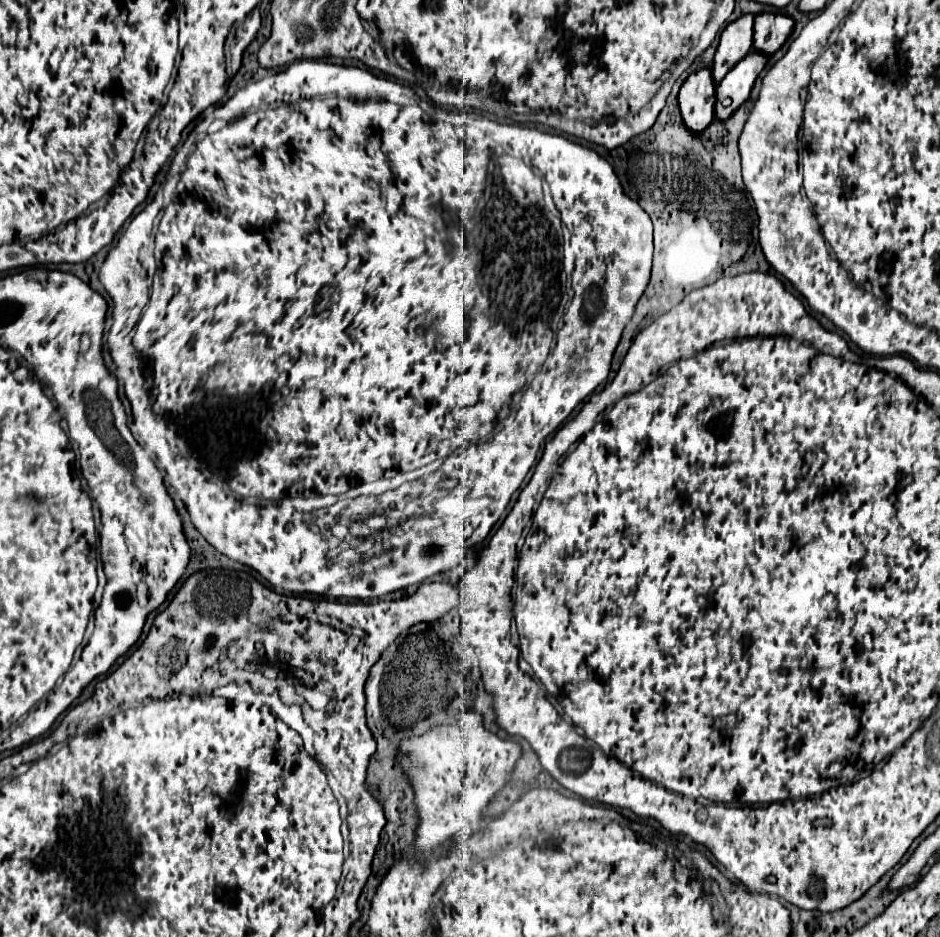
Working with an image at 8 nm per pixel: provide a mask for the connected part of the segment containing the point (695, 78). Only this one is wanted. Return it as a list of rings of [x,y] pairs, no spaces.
[[[701,68],[693,72],[679,90],[679,110],[683,118],[683,126],[693,130],[693,134],[701,134],[709,122],[713,122],[715,108],[715,82],[711,78],[709,68]]]

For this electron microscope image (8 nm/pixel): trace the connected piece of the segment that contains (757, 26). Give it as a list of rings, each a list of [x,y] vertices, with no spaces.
[[[759,14],[753,24],[753,50],[771,56],[775,54],[783,42],[789,38],[793,30],[793,20],[783,14]]]

